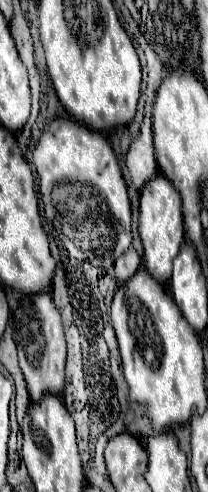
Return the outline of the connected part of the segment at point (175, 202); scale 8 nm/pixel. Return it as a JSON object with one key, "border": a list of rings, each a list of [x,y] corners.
{"border":[[[157,174],[141,190],[139,236],[141,236],[143,248],[145,248],[145,256],[143,256],[145,258],[145,268],[161,284],[167,284],[167,280],[171,278],[171,262],[179,254],[181,242],[185,238],[183,230],[185,228],[183,228],[183,212],[181,212],[179,192],[175,190],[175,186],[171,186],[171,182],[167,182],[167,178],[163,174]]]}

